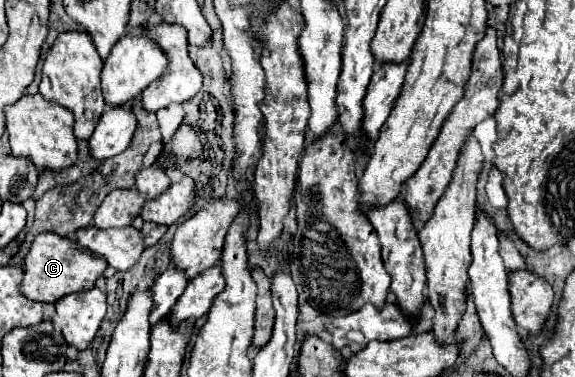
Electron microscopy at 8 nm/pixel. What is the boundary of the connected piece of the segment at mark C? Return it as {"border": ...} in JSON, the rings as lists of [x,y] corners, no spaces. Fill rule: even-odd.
{"border":[[[40,233],[24,259],[24,267],[26,275],[20,285],[20,291],[32,301],[56,303],[64,295],[92,289],[96,281],[104,275],[108,265],[104,257],[98,257],[88,249],[82,249],[82,245],[78,245],[78,241],[74,239],[58,237],[56,233]]]}

